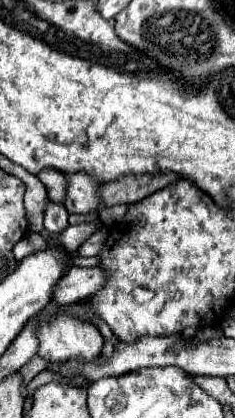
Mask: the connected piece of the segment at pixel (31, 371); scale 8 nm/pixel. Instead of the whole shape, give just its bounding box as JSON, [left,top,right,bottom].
[20,355,50,399]

